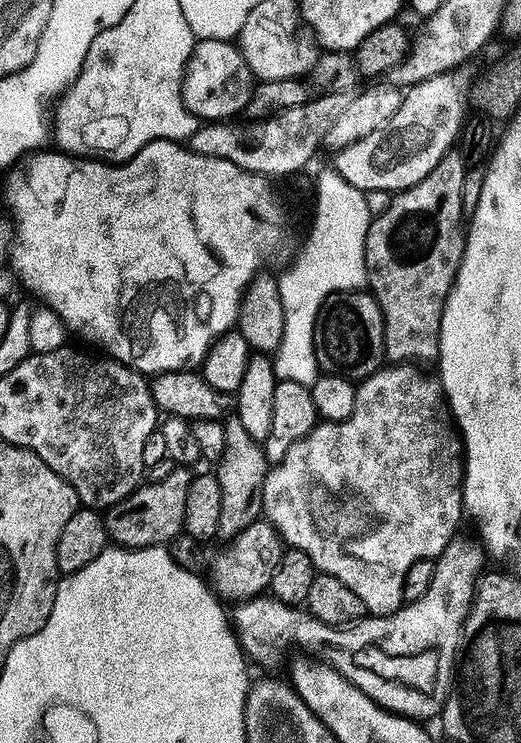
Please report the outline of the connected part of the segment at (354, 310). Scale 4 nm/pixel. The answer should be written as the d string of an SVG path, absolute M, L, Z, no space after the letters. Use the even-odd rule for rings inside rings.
M367 290L336 292L324 299L320 313L316 319L314 330L314 346L316 347L316 363L329 376L341 376L353 382L366 379L377 372L385 363L384 354L384 319L378 302Z

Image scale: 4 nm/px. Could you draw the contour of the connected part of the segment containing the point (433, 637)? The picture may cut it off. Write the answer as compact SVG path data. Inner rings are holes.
M457 538L449 542L443 556L435 561L434 578L422 598L405 603L393 616L365 615L364 619L346 628L329 628L318 622L299 607L273 600L271 595L261 594L254 600L246 600L231 609L230 619L240 648L253 665L261 664L264 668L276 668L287 648L297 644L301 653L312 658L323 658L331 664L338 674L342 674L355 688L360 688L380 707L395 712L397 716L406 716L409 720L425 722L439 717L444 710L444 699L452 689L452 674L456 671L456 651L460 645L460 631L464 620L472 608L476 595L476 581L485 571L486 553L479 539L463 540Z

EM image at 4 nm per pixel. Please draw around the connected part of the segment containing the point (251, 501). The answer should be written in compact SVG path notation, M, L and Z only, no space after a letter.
M232 418L224 425L226 430L226 450L222 450L222 458L215 465L214 475L218 478L218 486L222 486L222 515L218 518L217 537L221 541L233 540L246 526L261 519L262 490L268 477L269 462L264 456L261 441L250 438L245 427L238 419Z

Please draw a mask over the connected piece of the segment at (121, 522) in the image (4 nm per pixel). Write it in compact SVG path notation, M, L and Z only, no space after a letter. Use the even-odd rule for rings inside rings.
M173 467L172 473L161 480L141 483L122 502L103 513L108 539L121 548L154 548L171 545L184 532L186 494L190 491L193 473L187 467Z

